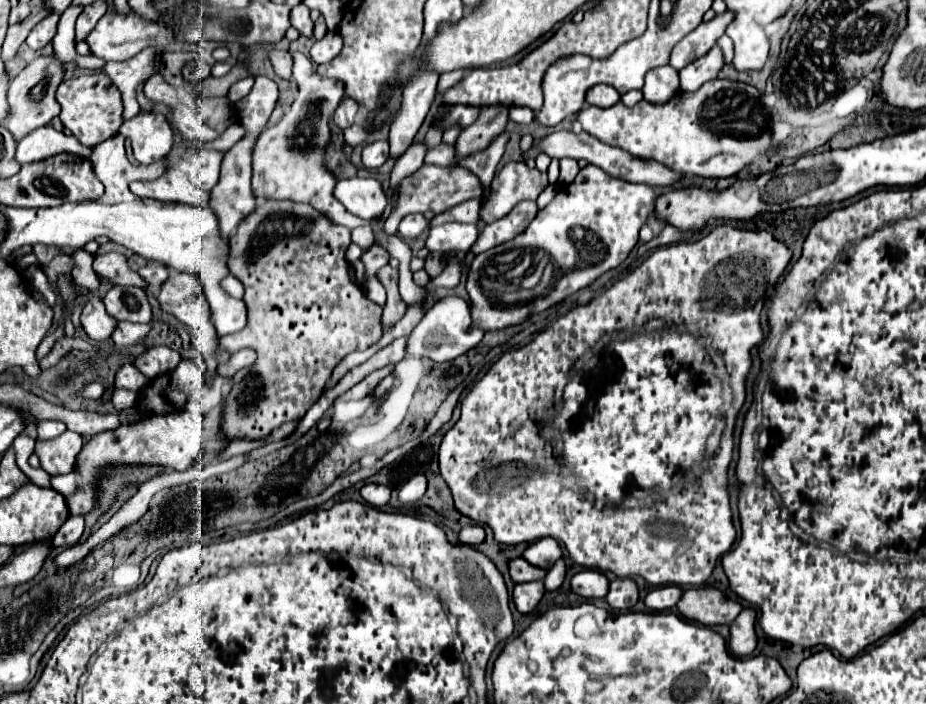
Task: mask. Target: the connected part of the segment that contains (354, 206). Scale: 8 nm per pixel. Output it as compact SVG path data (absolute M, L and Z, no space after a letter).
M340 179L334 197L360 219L376 219L386 209L386 193L376 179Z

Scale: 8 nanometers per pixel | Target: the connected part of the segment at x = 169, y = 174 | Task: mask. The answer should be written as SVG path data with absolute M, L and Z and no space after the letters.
M170 169L156 181L134 181L130 183L130 191L138 197L150 197L158 201L178 201L188 205L200 205L208 207L210 193L204 193L202 189L196 189L182 171Z

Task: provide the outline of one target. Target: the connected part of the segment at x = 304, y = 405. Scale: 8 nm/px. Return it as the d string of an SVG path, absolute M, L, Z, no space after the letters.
M266 201L258 205L240 221L236 235L230 237L228 271L240 279L246 289L244 303L248 307L248 327L240 333L220 337L220 343L232 353L252 347L258 353L258 359L246 379L232 385L228 395L222 399L222 431L228 439L260 439L286 421L302 419L322 395L332 369L342 361L342 357L352 351L364 351L382 337L382 307L372 303L364 289L350 281L348 261L344 259L350 241L348 227L332 223L324 213L316 211L308 203L294 201Z

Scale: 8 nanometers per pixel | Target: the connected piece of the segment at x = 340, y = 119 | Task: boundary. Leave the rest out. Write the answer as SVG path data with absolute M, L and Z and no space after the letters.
M344 97L344 99L340 101L340 105L336 107L334 115L332 115L332 117L334 117L334 123L336 123L340 129L350 127L350 125L354 123L356 111L358 111L358 103L356 103L352 97Z

